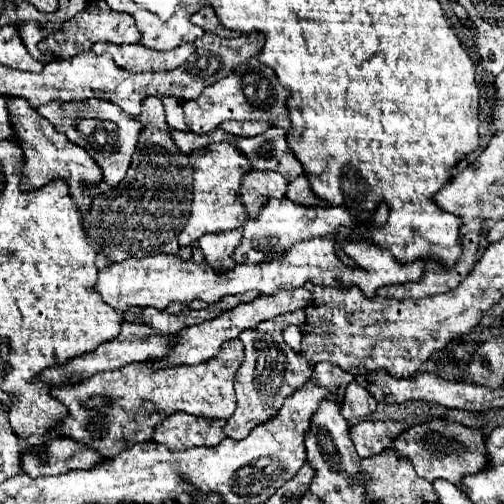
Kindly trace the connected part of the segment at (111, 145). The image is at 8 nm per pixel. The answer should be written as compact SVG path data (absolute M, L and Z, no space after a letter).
M86 99L86 101L72 101L72 103L54 101L54 103L46 103L46 105L38 107L36 111L42 117L46 117L54 125L56 131L64 133L72 143L86 149L88 155L98 163L98 167L102 171L102 181L94 183L94 185L86 185L86 189L90 193L94 193L94 195L104 193L106 187L114 187L122 181L122 177L126 175L126 169L130 165L132 153L136 149L138 133L142 131L142 125L138 125L138 121L130 119L114 103L108 103L102 99Z

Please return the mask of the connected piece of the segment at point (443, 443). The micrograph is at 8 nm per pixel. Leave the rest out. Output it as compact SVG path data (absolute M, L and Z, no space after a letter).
M428 419L416 425L410 425L410 429L402 431L392 443L390 449L394 449L402 459L410 461L414 465L414 471L418 477L426 481L434 481L438 477L458 485L458 477L464 477L466 473L474 473L482 469L482 433L474 429L466 429L460 423L446 421L446 419Z

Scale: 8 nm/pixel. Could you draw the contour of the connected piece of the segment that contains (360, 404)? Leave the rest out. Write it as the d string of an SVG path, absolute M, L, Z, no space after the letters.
M352 381L346 387L346 397L342 401L342 415L346 421L358 421L368 417L374 409L376 409L376 399L368 393L366 387L358 385L356 381Z

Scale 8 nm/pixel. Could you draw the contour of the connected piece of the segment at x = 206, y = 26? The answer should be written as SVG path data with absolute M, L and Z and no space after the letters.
M206 5L206 7L200 9L198 13L194 13L194 15L192 15L192 23L198 25L198 27L202 27L204 31L210 31L210 33L220 35L220 37L240 37L238 31L226 29L226 27L218 21L218 17L216 17L216 13L214 13L214 9L212 9L210 5Z

